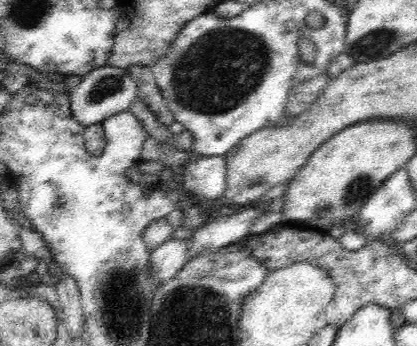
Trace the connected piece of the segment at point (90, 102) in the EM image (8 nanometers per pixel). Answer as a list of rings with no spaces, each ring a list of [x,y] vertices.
[[[103,65],[84,74],[79,84],[70,91],[71,114],[84,128],[102,124],[109,116],[127,110],[136,97],[137,81],[127,69]]]

